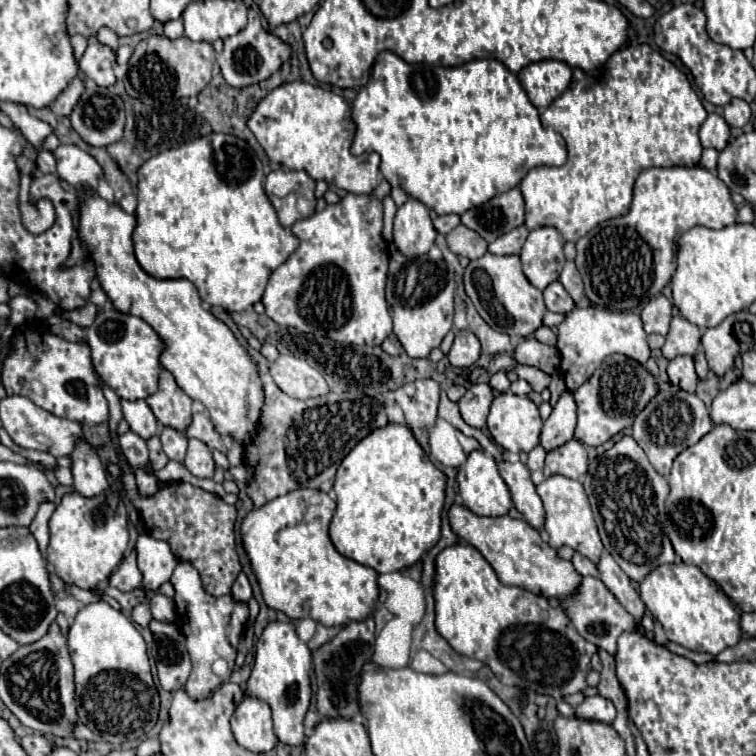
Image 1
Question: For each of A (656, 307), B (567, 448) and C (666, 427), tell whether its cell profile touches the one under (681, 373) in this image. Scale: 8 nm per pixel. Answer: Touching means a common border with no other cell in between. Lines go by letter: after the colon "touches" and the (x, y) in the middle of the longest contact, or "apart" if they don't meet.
A: apart
B: apart
C: touches (687, 391)

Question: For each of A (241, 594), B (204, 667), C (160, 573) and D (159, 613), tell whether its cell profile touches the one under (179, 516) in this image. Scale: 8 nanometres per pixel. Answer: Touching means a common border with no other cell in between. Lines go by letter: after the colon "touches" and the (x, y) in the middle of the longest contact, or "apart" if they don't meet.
A: touches (234, 582)
B: touches (201, 580)
C: touches (165, 541)
D: apart

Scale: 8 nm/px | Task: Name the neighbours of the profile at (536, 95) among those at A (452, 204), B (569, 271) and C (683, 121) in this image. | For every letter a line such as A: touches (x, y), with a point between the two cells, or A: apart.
A: touches (526, 93)
B: apart
C: touches (561, 92)

